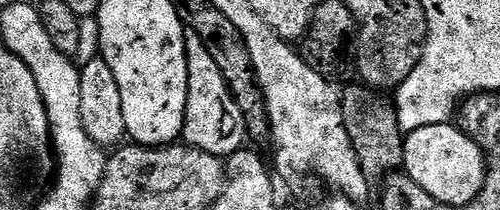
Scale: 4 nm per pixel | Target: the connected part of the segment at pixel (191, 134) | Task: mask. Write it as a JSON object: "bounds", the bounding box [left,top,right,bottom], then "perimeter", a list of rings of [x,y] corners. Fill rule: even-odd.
{"bounds":[183,28,248,159],"perimeter":[[[185,28],[186,43],[186,75],[188,90],[186,91],[186,115],[184,116],[183,144],[194,147],[198,151],[206,151],[210,155],[227,159],[239,149],[245,148],[248,128],[244,122],[242,111],[238,111],[238,103],[222,75],[218,71],[218,63],[206,51],[206,43],[190,28]]]}

